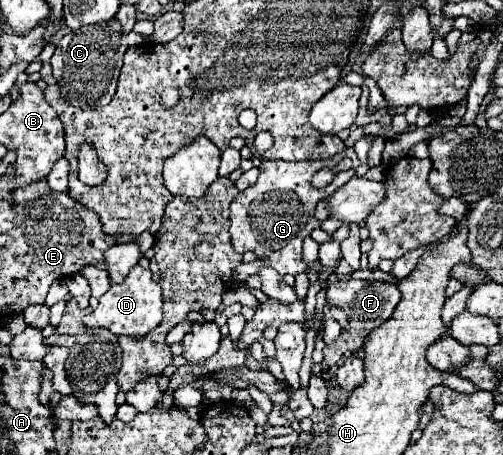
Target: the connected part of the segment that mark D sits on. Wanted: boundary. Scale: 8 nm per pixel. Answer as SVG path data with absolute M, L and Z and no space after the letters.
M140 265L132 267L124 283L112 285L102 297L98 307L84 317L86 327L104 327L110 329L114 335L130 335L142 337L152 331L162 321L162 289L152 279L150 269L142 269Z

